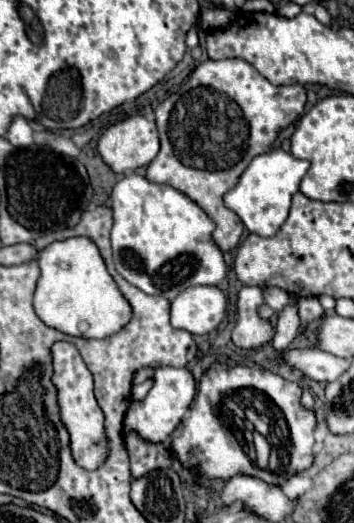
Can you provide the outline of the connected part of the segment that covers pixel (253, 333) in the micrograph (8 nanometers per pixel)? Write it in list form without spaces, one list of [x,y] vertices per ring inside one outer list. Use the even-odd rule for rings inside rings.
[[[242,287],[238,293],[238,321],[232,329],[232,343],[240,349],[260,349],[274,337],[270,321],[258,315],[264,303],[260,287]]]

